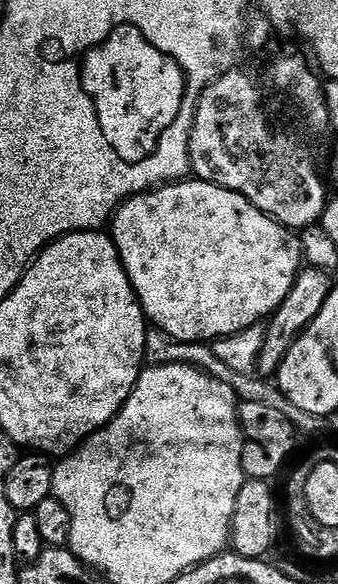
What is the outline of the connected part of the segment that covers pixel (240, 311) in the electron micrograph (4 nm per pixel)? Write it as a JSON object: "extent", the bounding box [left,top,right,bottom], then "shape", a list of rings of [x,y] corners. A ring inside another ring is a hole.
{"extent":[109,177,305,345],"shape":[[[194,177],[165,185],[160,189],[152,189],[128,200],[112,218],[109,224],[109,234],[115,240],[123,267],[131,279],[139,303],[143,306],[143,314],[146,315],[148,324],[161,331],[168,340],[176,343],[211,345],[218,339],[229,338],[231,335],[239,334],[250,327],[260,326],[264,321],[270,320],[277,308],[285,301],[285,297],[289,297],[289,293],[295,288],[295,280],[299,278],[300,270],[305,263],[300,236],[291,228],[283,227],[277,220],[261,213],[261,209],[257,209],[249,200],[241,197],[241,193],[233,193],[229,189]]]}

